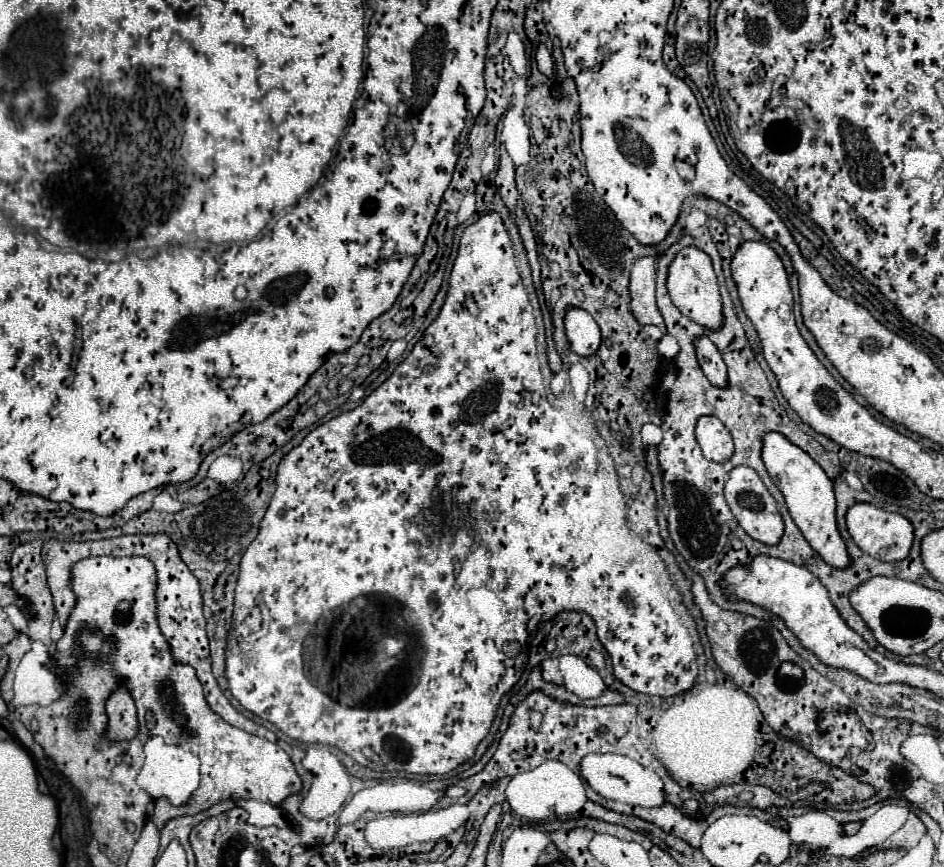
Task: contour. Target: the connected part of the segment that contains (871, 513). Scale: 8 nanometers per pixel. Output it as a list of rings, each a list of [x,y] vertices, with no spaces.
[[[855,503],[847,509],[845,521],[847,521],[847,531],[849,531],[851,539],[867,555],[871,555],[879,561],[889,561],[889,563],[901,561],[909,555],[909,549],[913,543],[913,525],[903,515],[883,511],[869,503]]]

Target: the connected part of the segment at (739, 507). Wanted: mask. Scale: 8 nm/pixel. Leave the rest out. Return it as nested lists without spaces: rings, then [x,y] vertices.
[[[735,467],[725,483],[725,499],[735,515],[735,519],[739,521],[739,525],[757,541],[765,543],[765,545],[777,545],[781,535],[783,535],[783,519],[777,511],[777,503],[771,497],[771,493],[767,491],[767,487],[763,485],[761,477],[751,469],[751,467]]]

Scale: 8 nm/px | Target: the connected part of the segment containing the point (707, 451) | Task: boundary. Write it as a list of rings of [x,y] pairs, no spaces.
[[[713,415],[697,419],[695,439],[703,451],[703,457],[709,461],[723,463],[733,455],[733,437],[729,429]]]

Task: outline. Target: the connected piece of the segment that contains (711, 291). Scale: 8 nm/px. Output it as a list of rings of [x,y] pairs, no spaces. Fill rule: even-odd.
[[[685,247],[681,249],[673,263],[669,265],[669,275],[667,275],[667,291],[671,295],[673,305],[693,319],[695,323],[707,327],[707,329],[719,329],[723,321],[723,307],[721,307],[721,295],[719,295],[719,285],[717,277],[713,273],[713,265],[707,253],[703,253],[697,247]]]

